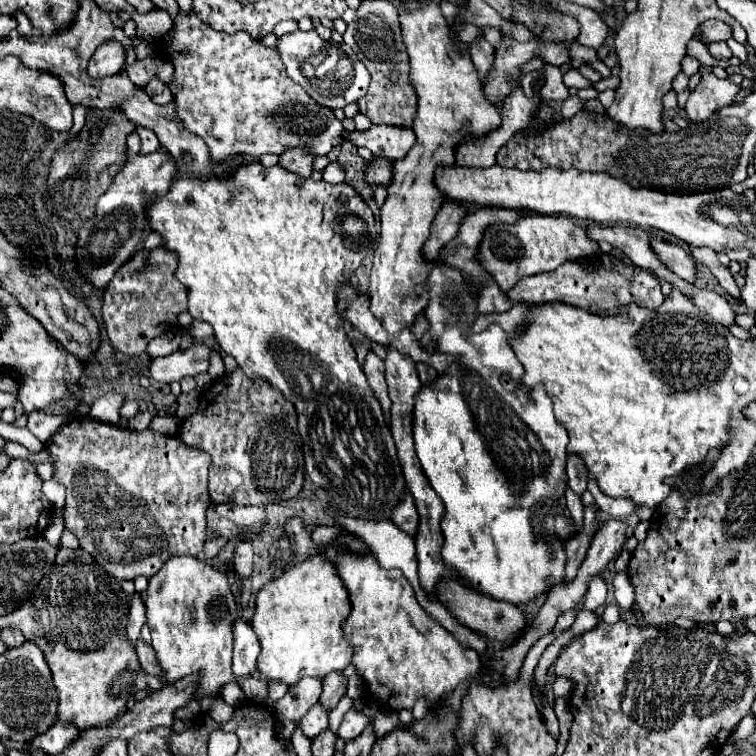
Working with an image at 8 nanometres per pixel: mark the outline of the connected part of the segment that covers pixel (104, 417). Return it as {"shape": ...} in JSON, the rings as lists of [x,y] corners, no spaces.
{"shape":[[[114,391],[108,392],[96,399],[90,409],[89,416],[97,421],[105,421],[111,425],[119,423],[119,409],[125,402],[125,397]]]}

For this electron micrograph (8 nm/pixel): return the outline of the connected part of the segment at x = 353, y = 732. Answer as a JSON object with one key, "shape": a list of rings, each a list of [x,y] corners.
{"shape":[[[349,709],[349,711],[345,713],[345,717],[343,717],[343,723],[341,723],[337,735],[339,735],[341,739],[345,739],[345,741],[355,739],[369,723],[371,723],[371,719],[369,719],[365,713],[361,713],[361,711],[357,711],[357,709]]]}

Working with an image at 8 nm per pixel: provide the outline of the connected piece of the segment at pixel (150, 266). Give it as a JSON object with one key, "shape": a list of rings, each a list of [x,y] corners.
{"shape":[[[163,247],[147,253],[141,249],[135,257],[131,257],[111,279],[105,289],[103,303],[103,319],[113,347],[125,355],[141,355],[145,353],[149,341],[167,331],[167,321],[171,321],[171,313],[187,311],[185,307],[185,287],[173,279],[173,271],[177,267],[177,257],[169,255]]]}

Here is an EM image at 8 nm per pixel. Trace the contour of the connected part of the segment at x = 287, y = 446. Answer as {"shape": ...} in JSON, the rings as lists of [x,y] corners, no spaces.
{"shape":[[[239,367],[203,391],[199,409],[183,419],[179,439],[211,455],[209,495],[215,503],[269,505],[301,491],[305,461],[295,407],[269,381],[243,377]]]}

